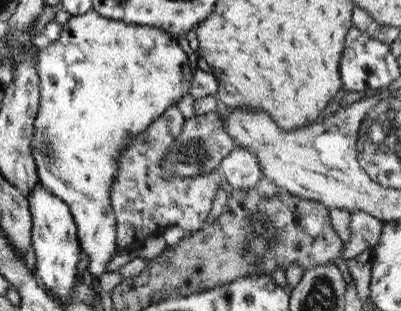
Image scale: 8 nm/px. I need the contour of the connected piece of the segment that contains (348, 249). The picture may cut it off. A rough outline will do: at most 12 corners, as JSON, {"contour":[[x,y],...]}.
{"contour":[[350,213],[348,240],[340,253],[354,258],[378,242],[383,221]]}

